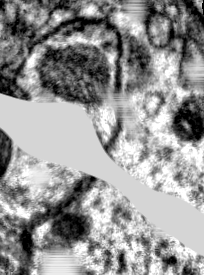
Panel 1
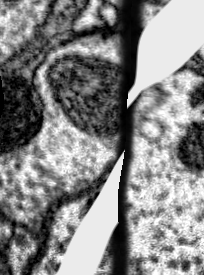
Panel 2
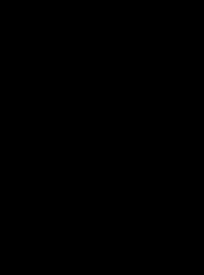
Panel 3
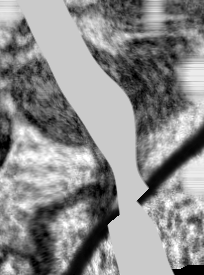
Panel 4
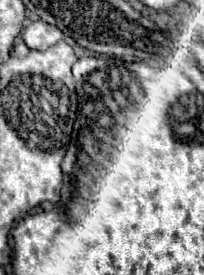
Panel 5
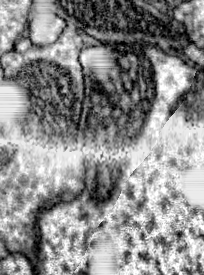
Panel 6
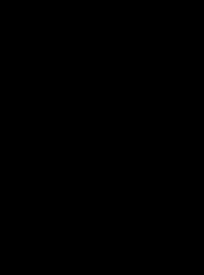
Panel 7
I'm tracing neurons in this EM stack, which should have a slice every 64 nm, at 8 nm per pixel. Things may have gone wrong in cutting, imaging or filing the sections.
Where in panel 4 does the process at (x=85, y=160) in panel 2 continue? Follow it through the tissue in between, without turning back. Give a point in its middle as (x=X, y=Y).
(x=51, y=100)

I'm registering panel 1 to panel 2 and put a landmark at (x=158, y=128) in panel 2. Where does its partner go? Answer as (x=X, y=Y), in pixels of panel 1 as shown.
(x=161, y=98)

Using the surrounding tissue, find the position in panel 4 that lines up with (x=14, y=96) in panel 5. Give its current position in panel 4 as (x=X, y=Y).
(x=24, y=82)

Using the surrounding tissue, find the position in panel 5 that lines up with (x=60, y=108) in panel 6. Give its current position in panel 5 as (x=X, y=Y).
(x=51, y=119)

